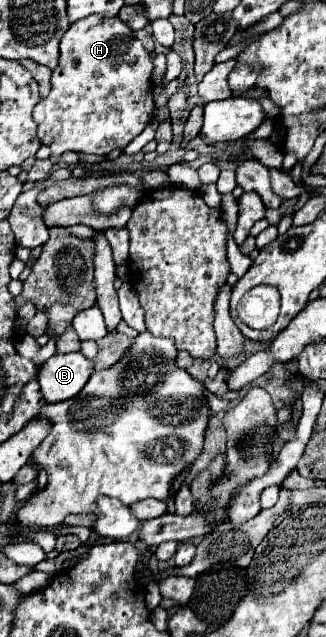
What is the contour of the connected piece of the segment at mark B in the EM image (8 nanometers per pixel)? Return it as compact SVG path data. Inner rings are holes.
M55 353L39 367L37 383L47 403L59 403L75 397L93 373L93 363L81 353Z

